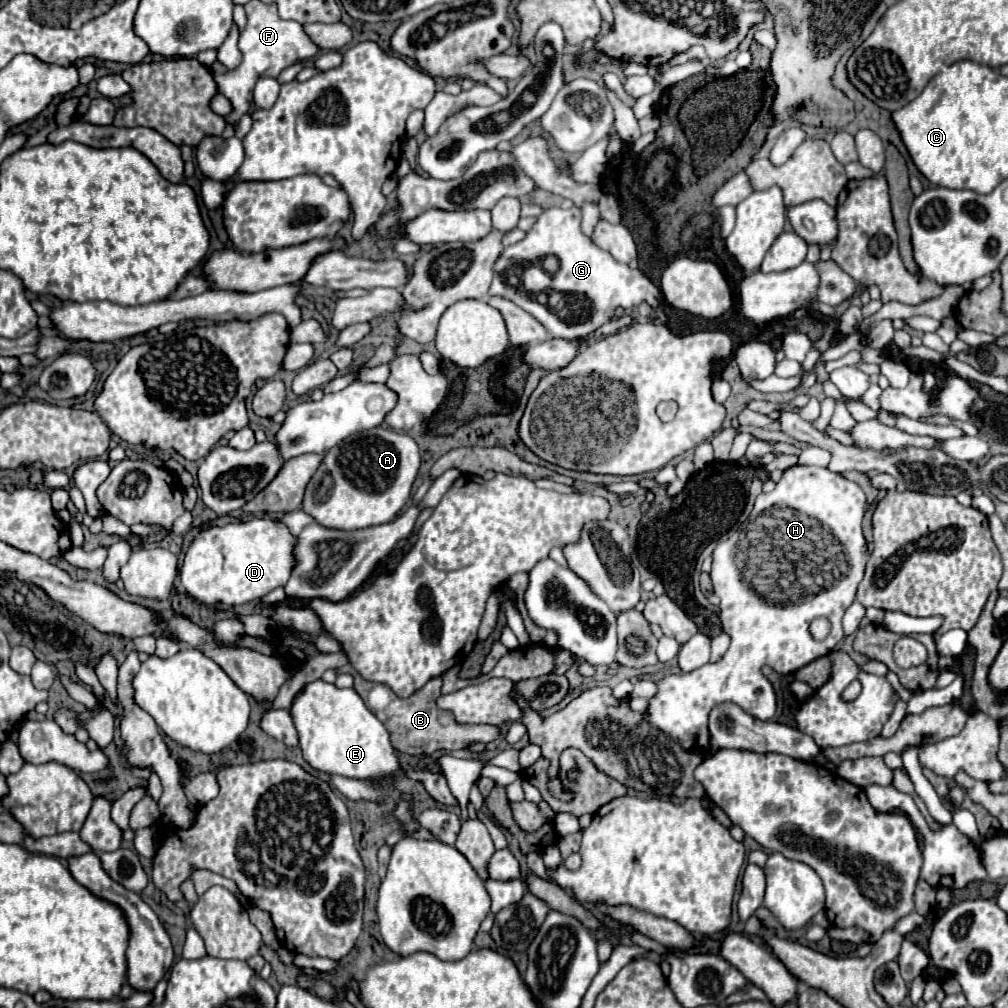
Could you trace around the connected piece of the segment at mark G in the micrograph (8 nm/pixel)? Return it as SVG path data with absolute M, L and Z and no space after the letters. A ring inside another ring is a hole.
M551 207L551 209L545 209L537 217L535 225L527 231L525 239L521 239L515 245L505 247L501 257L493 265L493 283L491 283L489 295L501 295L501 297L511 299L515 305L519 305L521 309L531 313L539 323L543 323L545 329L549 329L549 333L553 337L561 337L561 339L585 339L591 331L595 331L597 327L607 323L613 317L613 311L617 307L633 309L639 303L649 301L651 307L655 309L657 305L661 305L661 299L663 299L661 291L639 269L635 269L635 281L633 281L633 269L629 265L623 265L623 263L615 261L611 257L611 253L599 249L591 241L591 237L587 237L581 231L581 209L579 207L571 207L571 209ZM545 255L555 255L559 259L559 269L555 271L555 277L545 273L537 263ZM521 261L531 263L531 265L523 271L521 285L511 287L511 285L505 283L503 271L509 265L521 263ZM547 289L555 289L555 291L561 291L561 293L583 295L589 301L591 315L589 317L579 317L579 319L573 319L573 321L561 319L547 305L543 305L543 303L539 303L535 299L537 293L543 293Z

